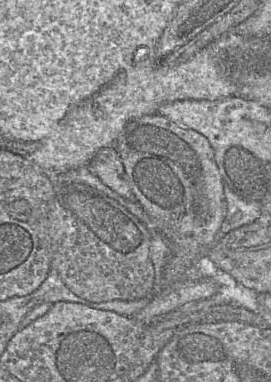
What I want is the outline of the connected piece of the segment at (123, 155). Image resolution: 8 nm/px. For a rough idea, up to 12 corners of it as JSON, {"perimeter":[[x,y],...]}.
{"perimeter":[[159,113],[120,156],[169,246],[163,286],[220,236],[224,183],[208,139]]}

